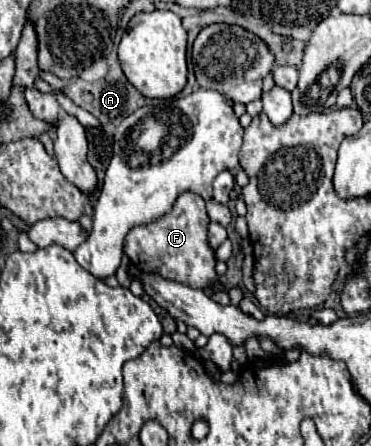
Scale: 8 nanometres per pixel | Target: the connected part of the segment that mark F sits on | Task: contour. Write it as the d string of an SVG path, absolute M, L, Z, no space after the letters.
M183 192L173 204L173 210L149 224L135 226L125 236L125 254L135 266L145 272L159 274L163 278L181 282L191 288L207 290L217 282L215 274L215 248L207 242L209 218L205 202L199 194Z

